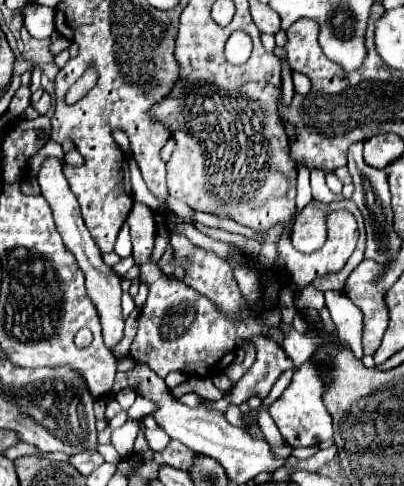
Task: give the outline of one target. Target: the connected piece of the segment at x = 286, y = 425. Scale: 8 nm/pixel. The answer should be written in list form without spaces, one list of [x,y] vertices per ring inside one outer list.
[[[306,361],[300,367],[300,371],[294,373],[292,383],[284,389],[280,399],[270,407],[270,415],[286,445],[294,449],[296,447],[316,447],[318,443],[332,439],[332,417],[322,403],[324,389],[326,389],[324,369],[320,369],[312,361]]]

